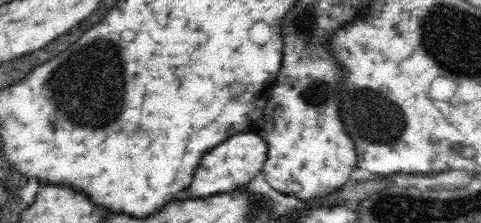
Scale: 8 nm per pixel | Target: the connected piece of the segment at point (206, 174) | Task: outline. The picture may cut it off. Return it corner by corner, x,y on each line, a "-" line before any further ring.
258,134
232,135
232,139
220,143
220,147
216,147
214,151
208,151
208,155
204,155
204,159
200,161
200,167
196,169
196,175
194,175
194,181
192,181
192,187
188,193
196,195
196,197
208,197
245,186
254,179
254,175
263,170
267,153
268,146
261,137
258,137

